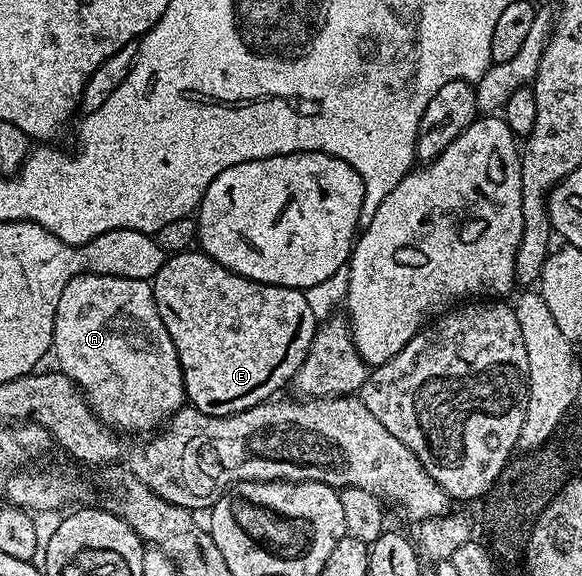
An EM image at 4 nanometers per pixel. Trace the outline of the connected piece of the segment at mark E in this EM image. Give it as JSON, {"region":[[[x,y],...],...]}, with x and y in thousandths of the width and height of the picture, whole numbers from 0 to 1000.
{"region":[[[332,431],[320,434],[314,441],[289,443],[273,465],[273,472],[263,477],[259,488],[263,491],[266,528],[273,535],[273,549],[287,569],[287,576],[301,597],[301,611],[308,618],[323,703],[335,707],[342,715],[349,715],[356,722],[397,722],[433,705],[443,705],[448,698],[464,696],[474,686],[469,684],[474,677],[483,677],[488,670],[495,672],[502,665],[503,655],[510,651],[512,639],[521,632],[521,625],[534,604],[534,590],[541,583],[548,564],[548,554],[534,542],[533,530],[527,528],[522,503],[474,497],[473,493],[452,493],[430,483],[419,483],[390,465],[383,465],[383,458],[363,451],[356,443]]]}

